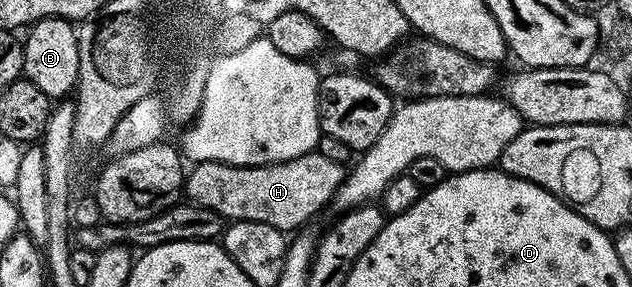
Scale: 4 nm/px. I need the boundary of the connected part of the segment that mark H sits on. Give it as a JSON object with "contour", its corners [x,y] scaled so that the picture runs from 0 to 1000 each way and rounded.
{"contour":[[[502,526],[483,533],[468,554],[456,554],[429,575],[362,575],[353,561],[316,561],[294,606],[291,672],[305,711],[342,735],[359,774],[394,763],[399,777],[424,777],[424,791],[454,791],[476,763],[478,742],[503,742],[528,697],[538,638],[551,599],[547,575],[530,568]]]}

